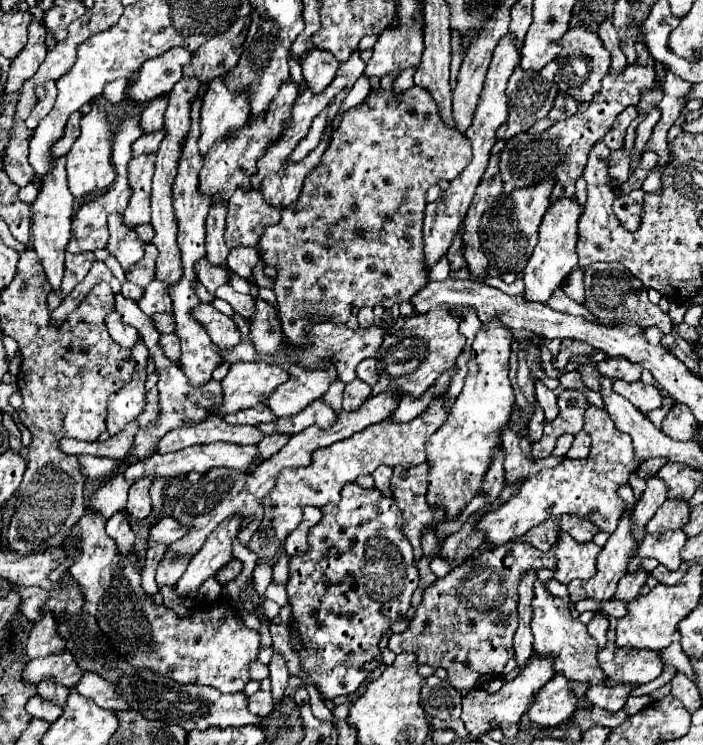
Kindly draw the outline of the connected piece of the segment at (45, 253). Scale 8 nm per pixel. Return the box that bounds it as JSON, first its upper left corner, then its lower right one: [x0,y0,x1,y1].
[31,157,73,293]

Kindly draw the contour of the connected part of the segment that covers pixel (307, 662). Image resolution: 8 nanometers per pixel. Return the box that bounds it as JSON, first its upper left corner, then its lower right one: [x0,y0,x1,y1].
[287,483,419,699]

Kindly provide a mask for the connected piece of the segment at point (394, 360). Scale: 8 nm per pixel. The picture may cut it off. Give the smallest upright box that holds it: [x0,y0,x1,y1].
[371,307,465,395]

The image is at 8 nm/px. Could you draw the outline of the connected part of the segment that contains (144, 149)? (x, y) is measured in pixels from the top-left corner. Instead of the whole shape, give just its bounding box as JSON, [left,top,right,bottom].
[133,131,163,155]

